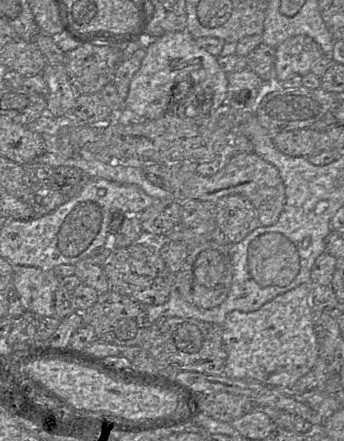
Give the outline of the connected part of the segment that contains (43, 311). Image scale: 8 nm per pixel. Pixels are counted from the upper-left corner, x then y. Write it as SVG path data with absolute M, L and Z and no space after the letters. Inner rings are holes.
M14 266L11 288L17 292L25 312L48 318L54 316L54 294L59 281L53 271Z

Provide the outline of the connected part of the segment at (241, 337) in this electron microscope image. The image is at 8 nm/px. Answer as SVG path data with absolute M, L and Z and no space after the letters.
M312 284L283 293L253 312L232 311L222 324L227 353L224 375L256 381L266 387L289 388L306 375L318 359L316 311L311 303Z

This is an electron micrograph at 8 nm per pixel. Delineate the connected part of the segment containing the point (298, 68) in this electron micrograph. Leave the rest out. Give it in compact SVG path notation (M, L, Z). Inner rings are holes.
M297 35L276 48L275 82L282 83L293 75L311 73L313 65L324 55L320 45L311 37Z

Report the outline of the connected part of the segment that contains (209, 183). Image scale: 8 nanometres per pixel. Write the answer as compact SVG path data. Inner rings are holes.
M253 151L234 154L212 176L199 175L193 168L183 168L182 174L183 183L187 189L187 199L216 203L220 198L227 195L244 196L255 207L260 226L274 225L285 205L285 187L279 170Z

